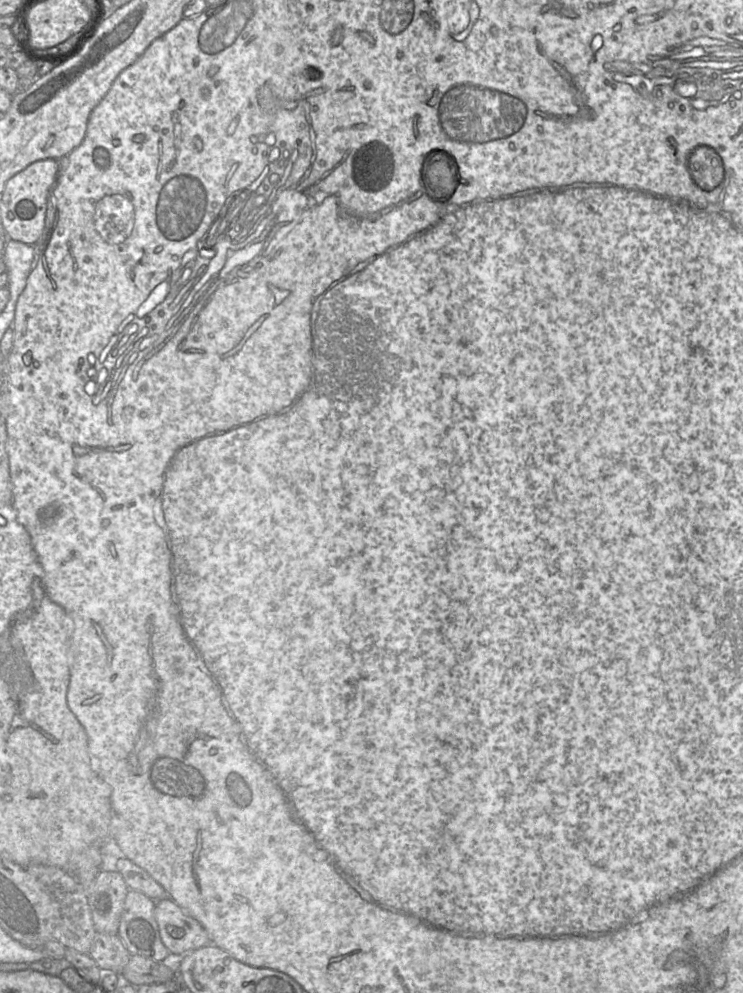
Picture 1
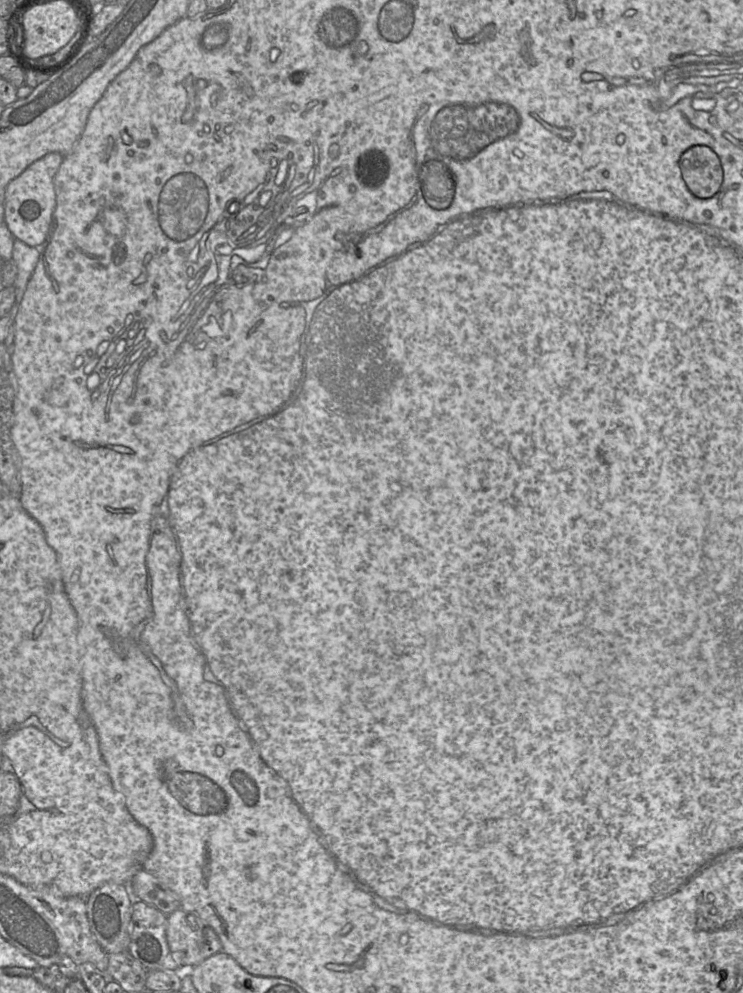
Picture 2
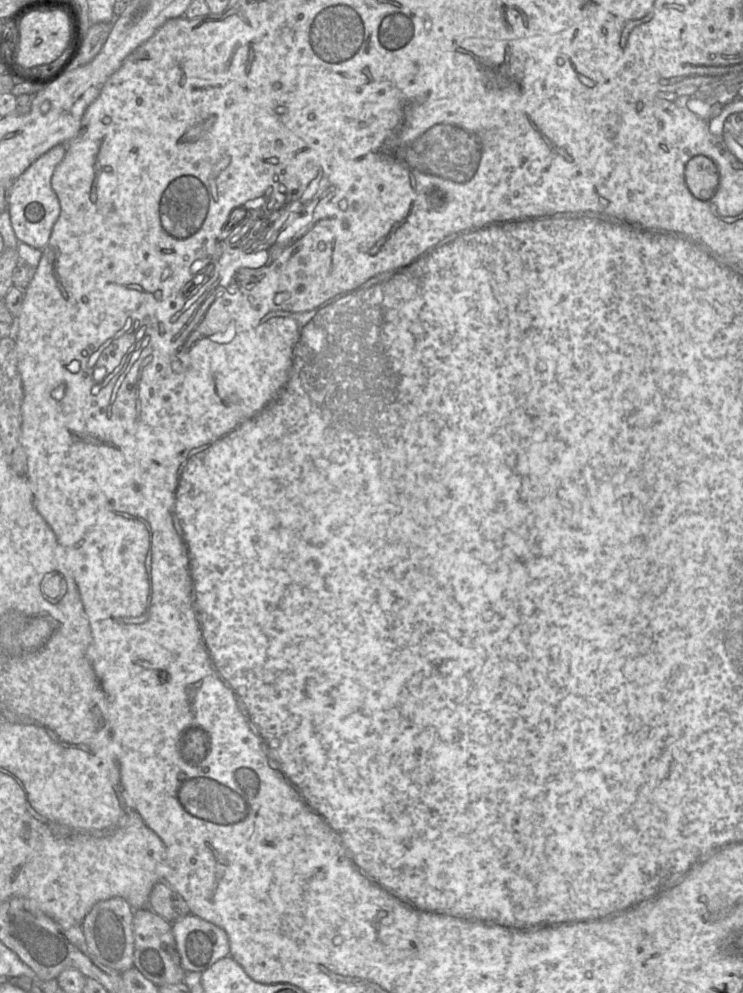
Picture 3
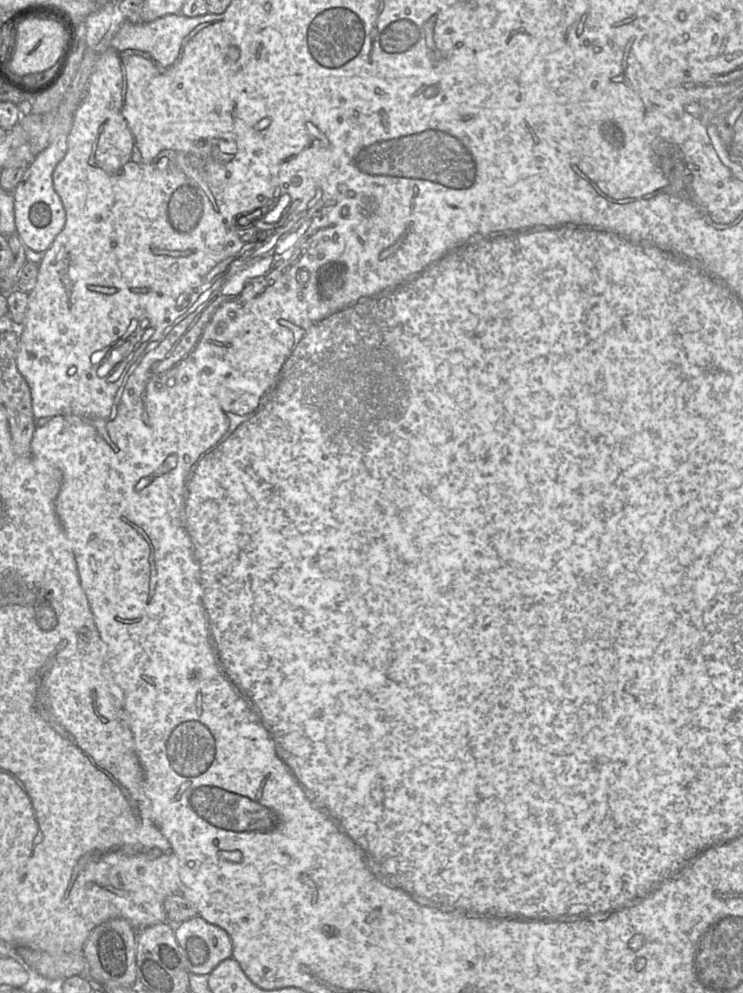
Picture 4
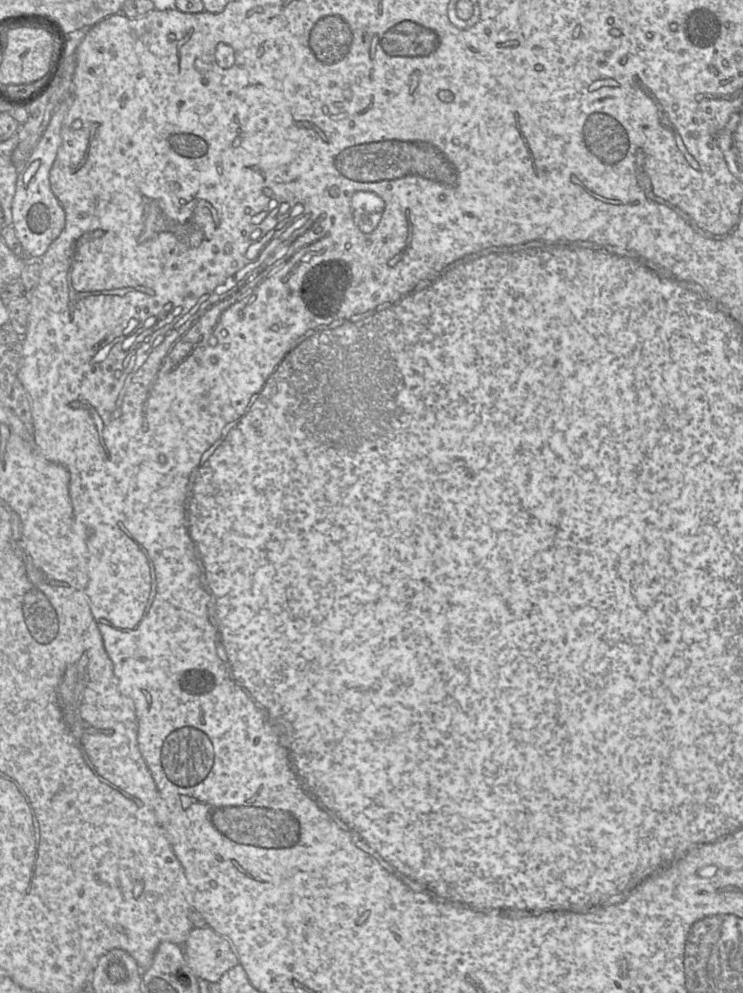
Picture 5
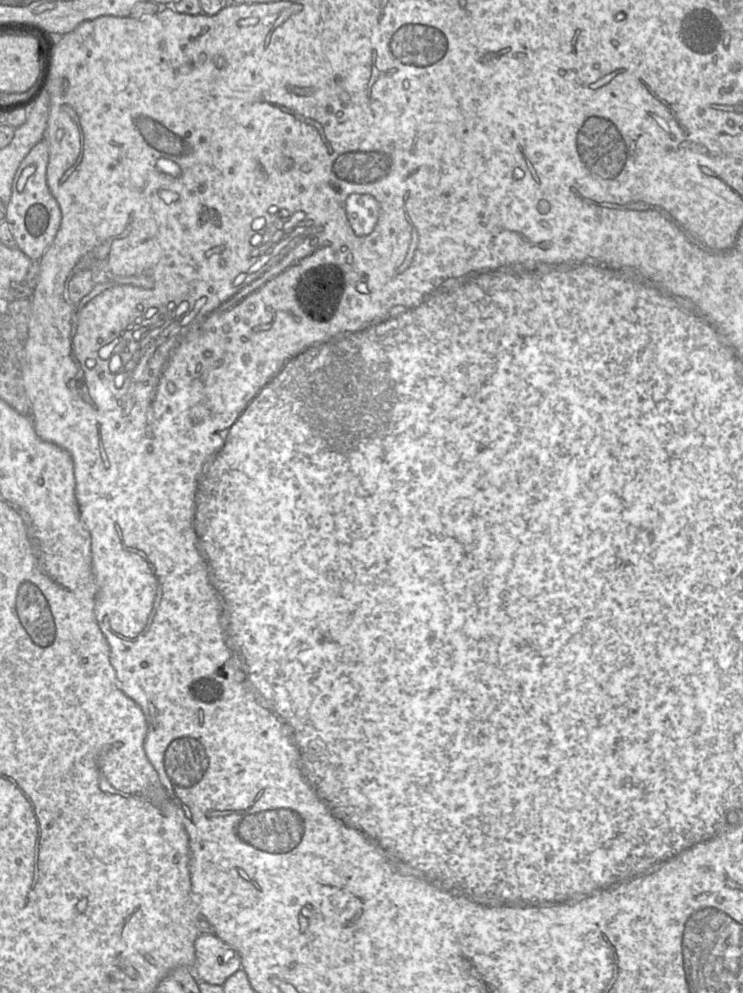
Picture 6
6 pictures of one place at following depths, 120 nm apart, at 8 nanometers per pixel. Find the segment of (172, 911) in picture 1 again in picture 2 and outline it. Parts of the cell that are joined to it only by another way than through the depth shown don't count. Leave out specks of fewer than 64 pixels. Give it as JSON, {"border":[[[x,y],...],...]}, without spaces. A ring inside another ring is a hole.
{"border":[[[181,908],[167,915],[166,938],[172,956],[183,970],[222,951],[216,932],[195,914]]]}

